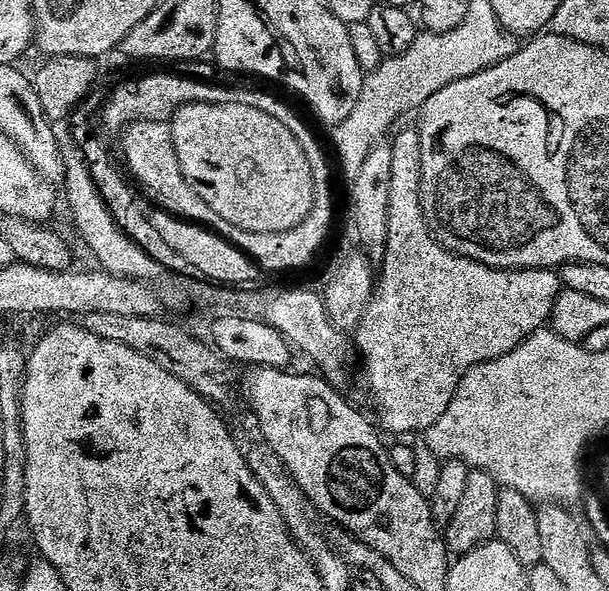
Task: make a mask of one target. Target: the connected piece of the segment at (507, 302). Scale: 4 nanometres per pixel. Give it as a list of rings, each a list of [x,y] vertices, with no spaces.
[[[399,128],[392,137],[392,195],[388,207],[388,243],[386,253],[380,262],[376,273],[374,294],[360,319],[360,323],[353,330],[352,341],[360,354],[360,365],[366,368],[366,385],[374,396],[374,405],[378,408],[378,417],[382,425],[390,433],[418,433],[425,434],[448,411],[448,403],[456,395],[462,377],[472,371],[472,367],[495,361],[505,353],[510,353],[525,337],[530,337],[543,328],[554,316],[554,304],[559,293],[562,292],[561,276],[554,269],[493,269],[479,261],[467,257],[458,257],[450,253],[434,239],[424,219],[424,211],[420,203],[420,171],[422,170],[422,135],[417,128]]]

